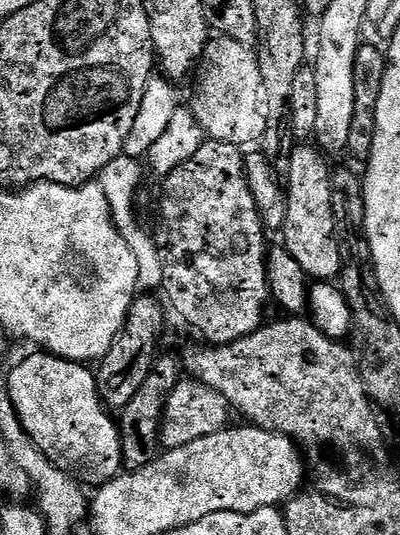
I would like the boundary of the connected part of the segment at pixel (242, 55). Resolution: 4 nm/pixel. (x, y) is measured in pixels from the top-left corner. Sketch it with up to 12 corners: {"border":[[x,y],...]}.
{"border":[[207,41],[190,109],[209,139],[257,143],[267,126],[257,53]]}

